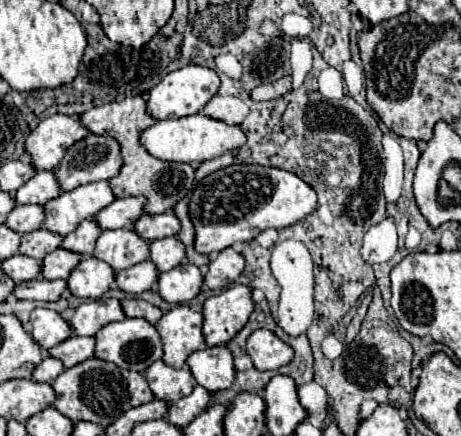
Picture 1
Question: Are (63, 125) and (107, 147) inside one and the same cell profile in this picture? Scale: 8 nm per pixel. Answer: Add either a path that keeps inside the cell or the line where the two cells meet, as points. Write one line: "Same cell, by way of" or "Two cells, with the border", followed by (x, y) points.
Two cells, with the border (55, 169), (60, 165), (68, 148), (91, 133)

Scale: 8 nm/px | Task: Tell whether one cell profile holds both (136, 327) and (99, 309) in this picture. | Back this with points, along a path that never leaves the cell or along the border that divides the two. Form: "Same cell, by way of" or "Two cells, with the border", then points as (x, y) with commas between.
Two cells, with the border (95, 337), (96, 334), (104, 326), (107, 326), (112, 322), (124, 320), (124, 318), (127, 317)

